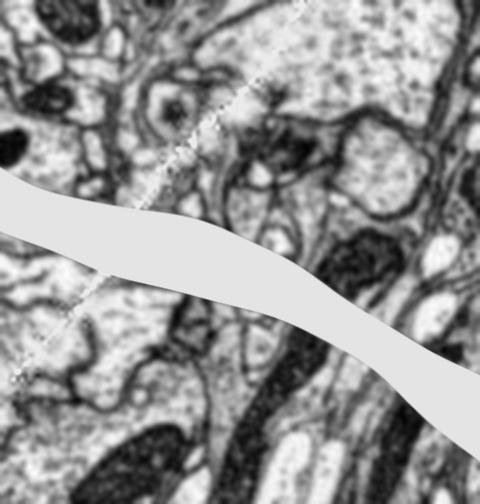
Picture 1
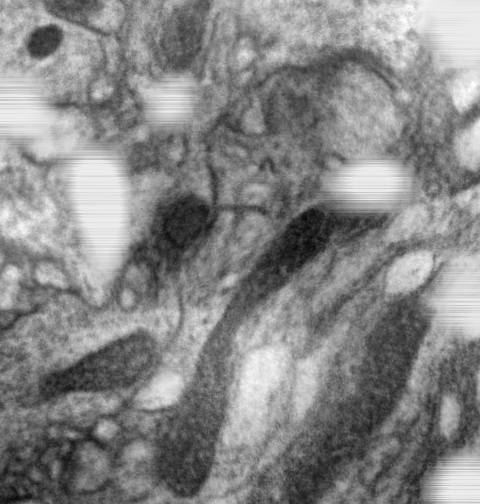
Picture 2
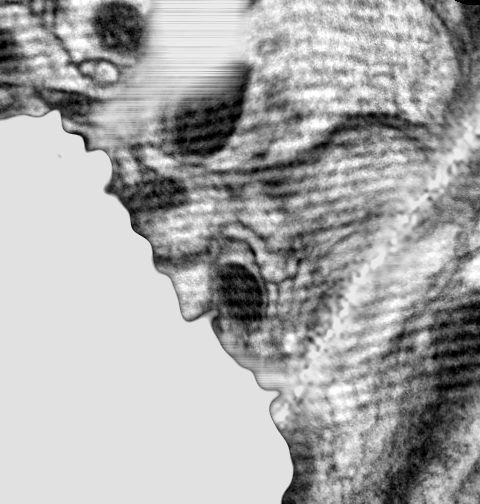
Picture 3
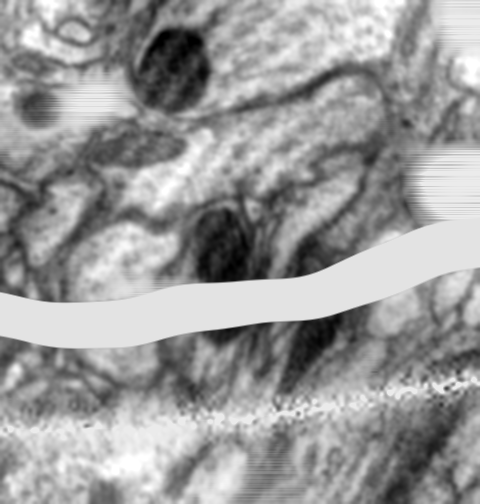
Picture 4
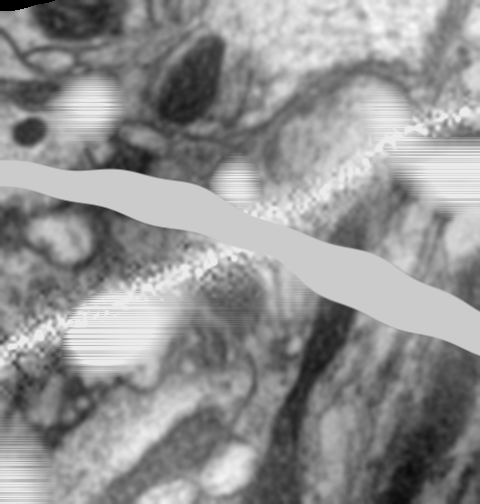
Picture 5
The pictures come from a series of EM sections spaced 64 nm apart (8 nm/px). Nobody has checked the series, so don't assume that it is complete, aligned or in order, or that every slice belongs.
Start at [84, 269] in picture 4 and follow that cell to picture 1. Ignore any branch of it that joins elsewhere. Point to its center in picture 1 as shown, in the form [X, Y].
[132, 320]

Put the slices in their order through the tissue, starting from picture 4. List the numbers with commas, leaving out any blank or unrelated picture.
4, 3, 5, 2, 1

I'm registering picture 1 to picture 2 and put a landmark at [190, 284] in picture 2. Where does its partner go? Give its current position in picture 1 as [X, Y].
[212, 377]

